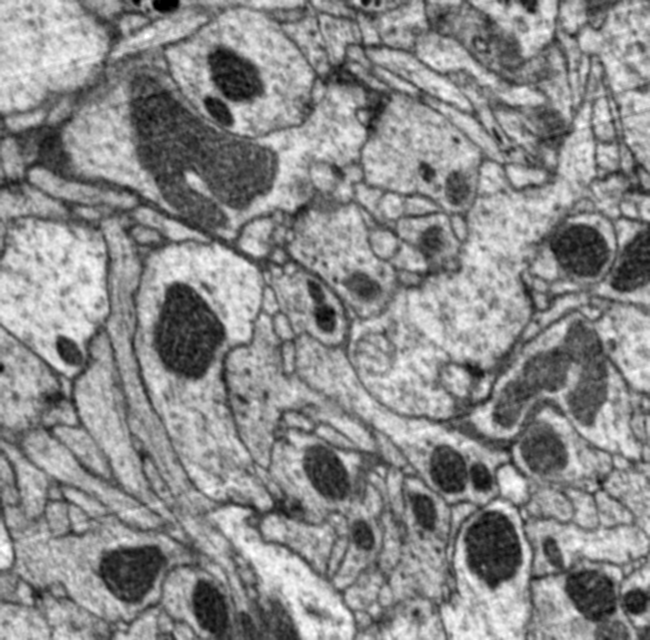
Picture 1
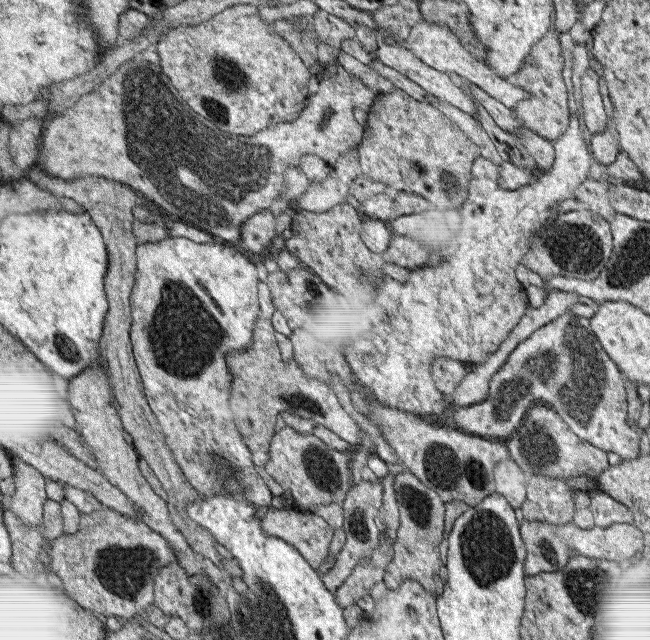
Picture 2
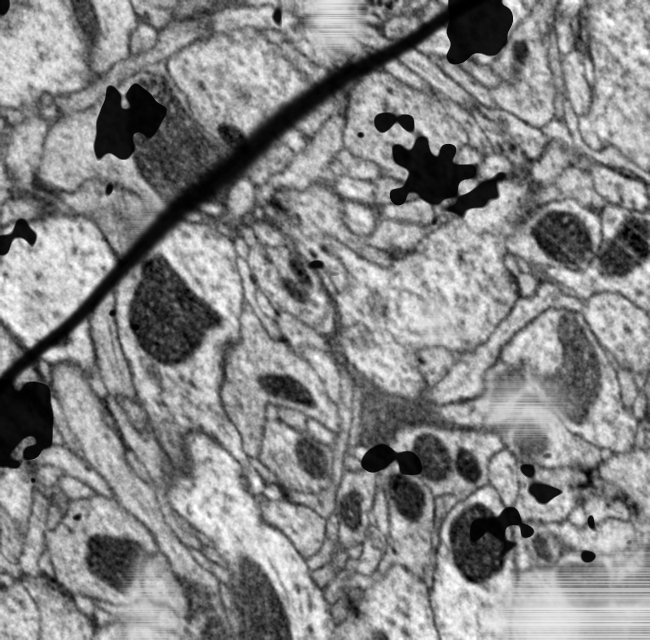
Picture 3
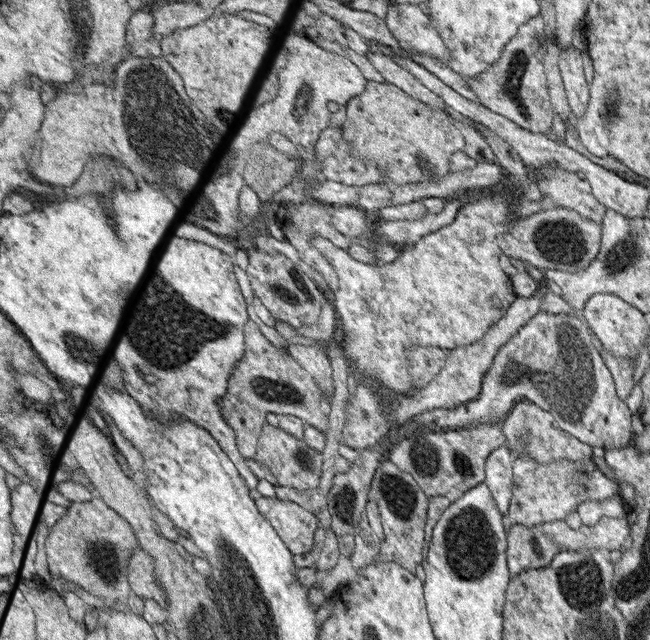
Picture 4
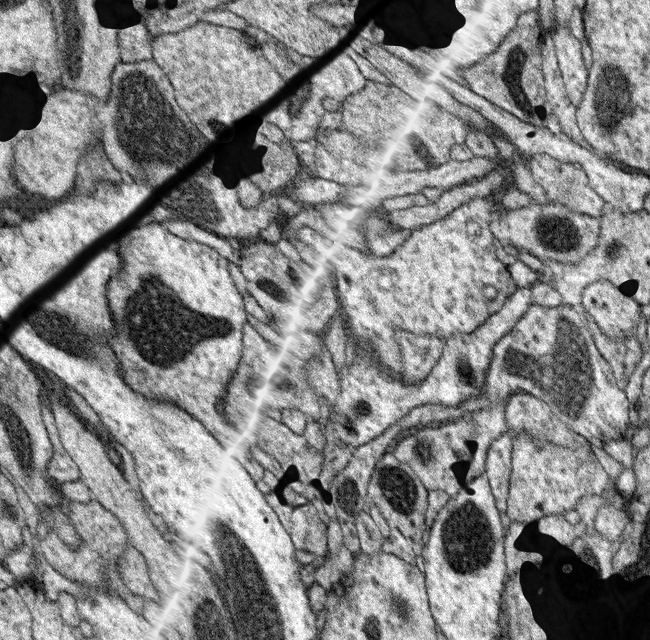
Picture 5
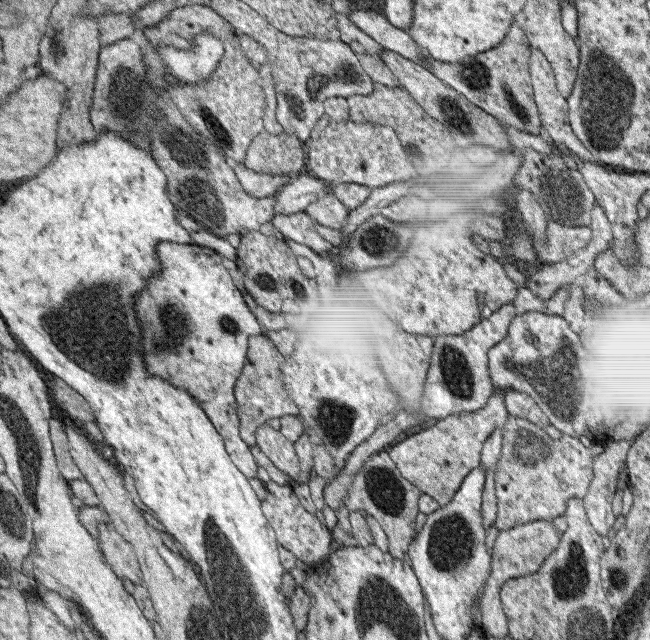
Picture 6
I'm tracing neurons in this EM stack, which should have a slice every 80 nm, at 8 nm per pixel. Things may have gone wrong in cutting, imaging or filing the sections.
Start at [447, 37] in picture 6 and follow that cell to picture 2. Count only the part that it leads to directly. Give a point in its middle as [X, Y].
[511, 5]

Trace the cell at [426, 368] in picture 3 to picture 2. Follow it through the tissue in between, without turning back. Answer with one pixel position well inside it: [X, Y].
[449, 373]

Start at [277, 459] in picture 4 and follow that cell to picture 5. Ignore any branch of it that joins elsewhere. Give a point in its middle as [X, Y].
[302, 462]

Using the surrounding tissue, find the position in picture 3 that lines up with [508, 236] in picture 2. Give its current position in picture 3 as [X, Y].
[502, 228]

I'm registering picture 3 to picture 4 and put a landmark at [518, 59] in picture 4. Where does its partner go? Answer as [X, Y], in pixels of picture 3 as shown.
[514, 49]

